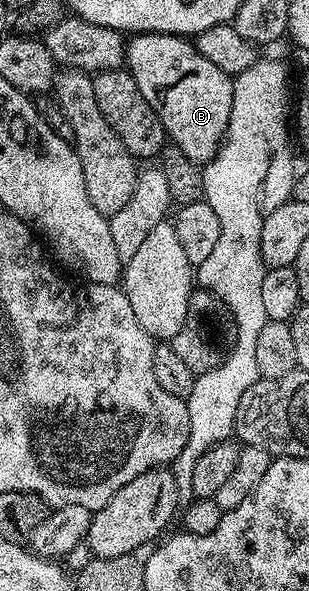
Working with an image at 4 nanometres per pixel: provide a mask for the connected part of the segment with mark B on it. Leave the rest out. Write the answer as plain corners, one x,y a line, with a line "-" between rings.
142,32
128,41
125,49
127,71
135,78
135,86
143,93
143,98
151,102
159,114
159,122
165,127
166,137
172,147
179,149
197,165
204,166
221,149
225,131
231,118
233,105
233,81
219,66
214,66
203,54
199,54
196,43
184,36
168,36
165,32

